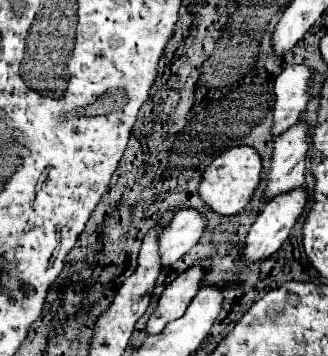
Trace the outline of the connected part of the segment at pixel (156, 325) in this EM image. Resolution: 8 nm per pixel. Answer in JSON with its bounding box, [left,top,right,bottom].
[147,264,207,334]

